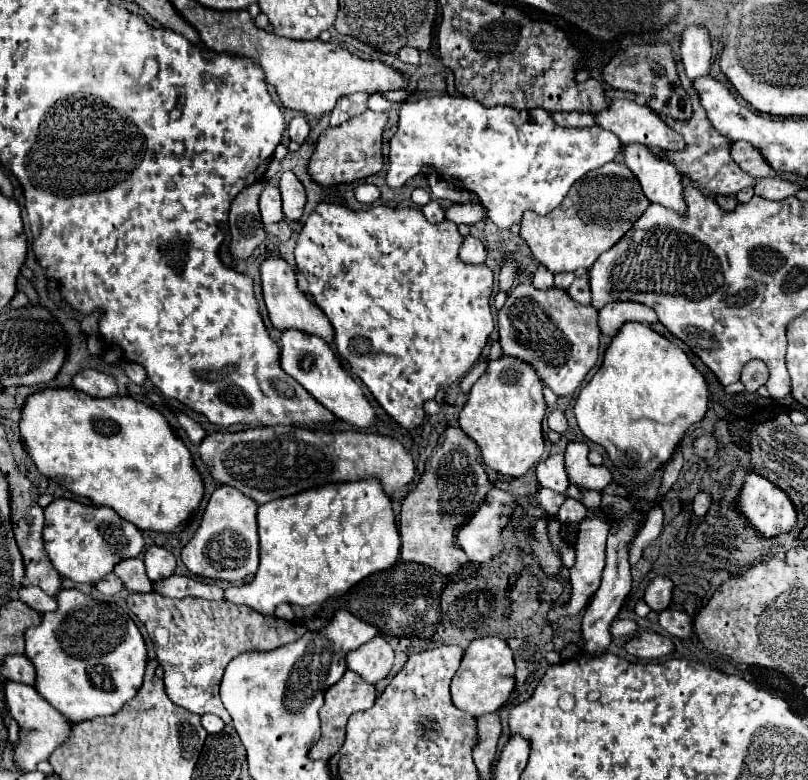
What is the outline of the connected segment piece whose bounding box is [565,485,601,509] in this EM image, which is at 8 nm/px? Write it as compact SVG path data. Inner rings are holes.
M569 485L569 489L567 489L565 495L579 499L583 505L587 505L587 509L597 507L597 505L601 503L601 493L599 493L599 491L581 491L581 489L577 489L575 485Z

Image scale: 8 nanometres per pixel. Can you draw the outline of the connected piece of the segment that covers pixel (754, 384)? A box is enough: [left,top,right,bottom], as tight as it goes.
[741,361,769,393]

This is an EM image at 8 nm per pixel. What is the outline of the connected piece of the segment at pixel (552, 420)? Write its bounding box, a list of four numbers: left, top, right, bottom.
[547,409,567,433]

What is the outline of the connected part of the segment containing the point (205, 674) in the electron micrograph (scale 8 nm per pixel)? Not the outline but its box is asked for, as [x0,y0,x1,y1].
[127,593,307,725]

